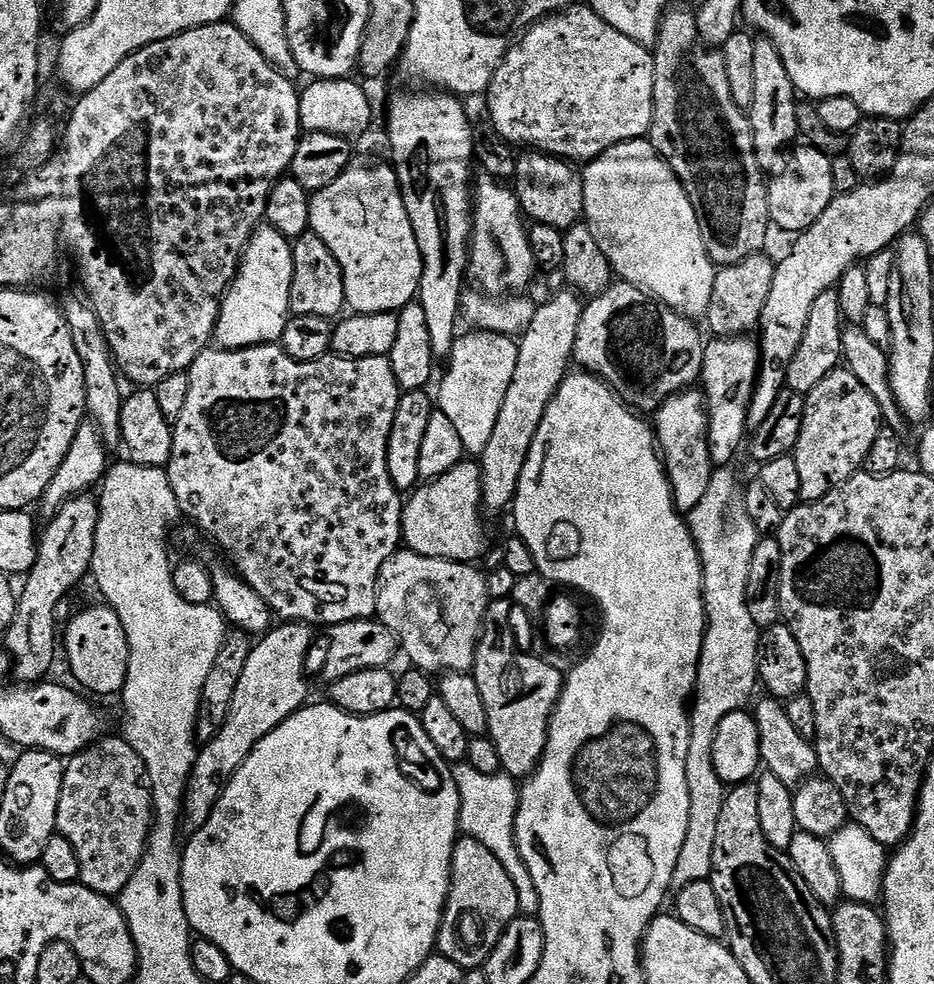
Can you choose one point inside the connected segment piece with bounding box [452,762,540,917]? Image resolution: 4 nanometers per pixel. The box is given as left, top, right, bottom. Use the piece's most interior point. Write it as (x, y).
(488, 802)

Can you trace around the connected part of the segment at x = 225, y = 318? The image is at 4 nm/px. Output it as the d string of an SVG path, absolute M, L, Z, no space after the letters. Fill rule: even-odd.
M267 222L261 223L248 239L240 259L236 277L228 286L228 293L220 304L216 323L215 343L222 348L253 348L259 344L277 343L284 333L286 322L290 319L290 282L294 282L293 241L288 240Z

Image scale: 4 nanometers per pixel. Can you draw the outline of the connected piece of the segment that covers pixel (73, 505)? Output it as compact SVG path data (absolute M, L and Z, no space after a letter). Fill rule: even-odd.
M81 494L74 499L66 501L61 508L51 517L48 525L43 525L38 536L36 546L36 561L34 566L23 577L24 589L19 589L16 598L16 613L14 622L10 622L8 631L3 633L3 651L8 653L12 660L11 675L17 676L20 682L40 682L52 668L52 663L58 656L58 625L54 620L54 609L57 601L66 598L73 591L75 584L80 584L92 571L92 559L94 558L94 538L98 530L98 518L100 517L100 506L97 497L92 494Z

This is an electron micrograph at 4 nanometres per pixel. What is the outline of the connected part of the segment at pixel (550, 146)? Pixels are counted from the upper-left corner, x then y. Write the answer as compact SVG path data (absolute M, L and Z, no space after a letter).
M573 3L571 8L566 8L563 12L554 12L532 25L506 54L506 58L498 66L486 93L488 112L492 115L489 116L490 123L498 130L498 134L502 134L502 138L506 138L506 142L510 145L521 146L520 144L525 144L525 149L542 152L546 156L554 156L558 160L569 162L597 160L606 150L631 140L643 140L651 133L652 115L654 114L654 62L652 58L653 53L645 45L626 38L626 34L618 34L618 30L614 30L614 26L607 24L594 9L588 7L587 3Z

